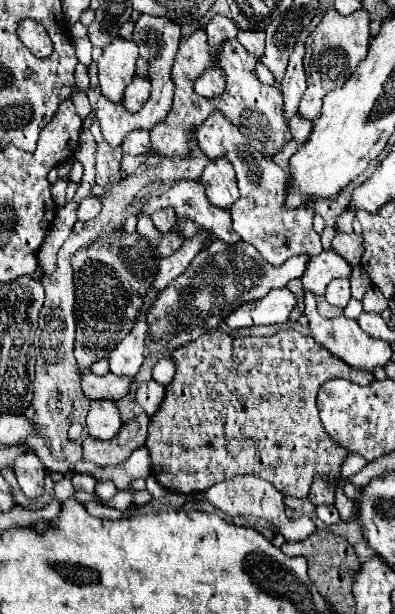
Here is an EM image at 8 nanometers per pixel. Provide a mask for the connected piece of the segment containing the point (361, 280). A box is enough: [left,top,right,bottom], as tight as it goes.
[349,264,371,300]

